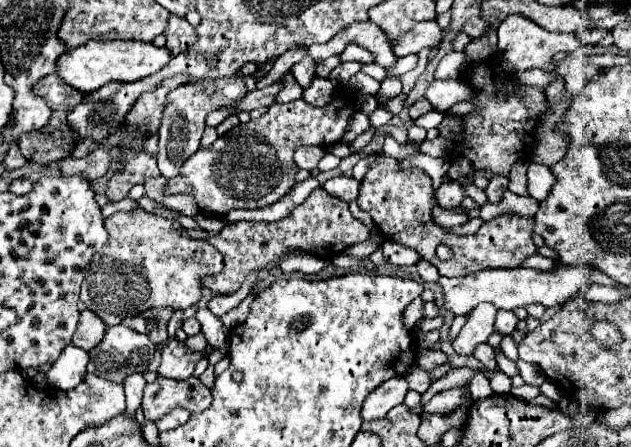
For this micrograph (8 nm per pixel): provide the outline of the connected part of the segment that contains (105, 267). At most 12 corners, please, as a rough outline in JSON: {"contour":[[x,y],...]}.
{"contour":[[137,208],[105,220],[81,300],[107,326],[191,308],[221,252]]}

